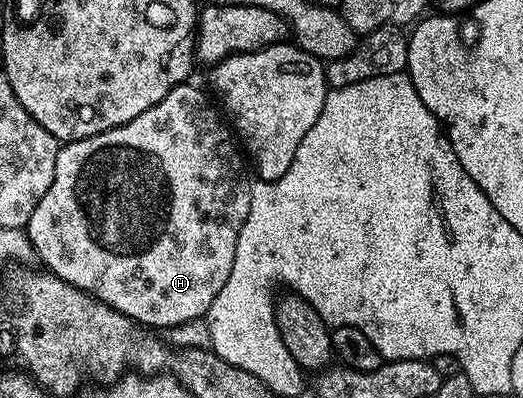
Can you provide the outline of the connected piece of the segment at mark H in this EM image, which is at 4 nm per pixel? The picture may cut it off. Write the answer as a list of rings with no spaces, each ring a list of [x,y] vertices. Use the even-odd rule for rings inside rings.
[[[184,82],[173,90],[169,90],[169,94],[165,94],[165,98],[157,102],[157,106],[133,118],[133,122],[110,128],[101,134],[93,134],[89,138],[64,143],[57,154],[53,182],[49,190],[45,190],[41,202],[37,202],[25,229],[34,248],[34,255],[38,259],[43,259],[42,267],[57,278],[77,286],[82,292],[88,292],[102,304],[107,304],[122,316],[128,316],[136,324],[146,326],[148,329],[170,330],[185,323],[202,321],[207,315],[213,298],[217,298],[217,290],[225,286],[225,278],[229,278],[229,270],[233,270],[233,254],[237,250],[239,231],[249,214],[252,185],[252,181],[247,180],[246,170],[243,169],[244,153],[228,121],[221,115],[220,109],[214,103],[212,104],[207,101],[207,96],[201,89],[194,88],[191,82]]]

